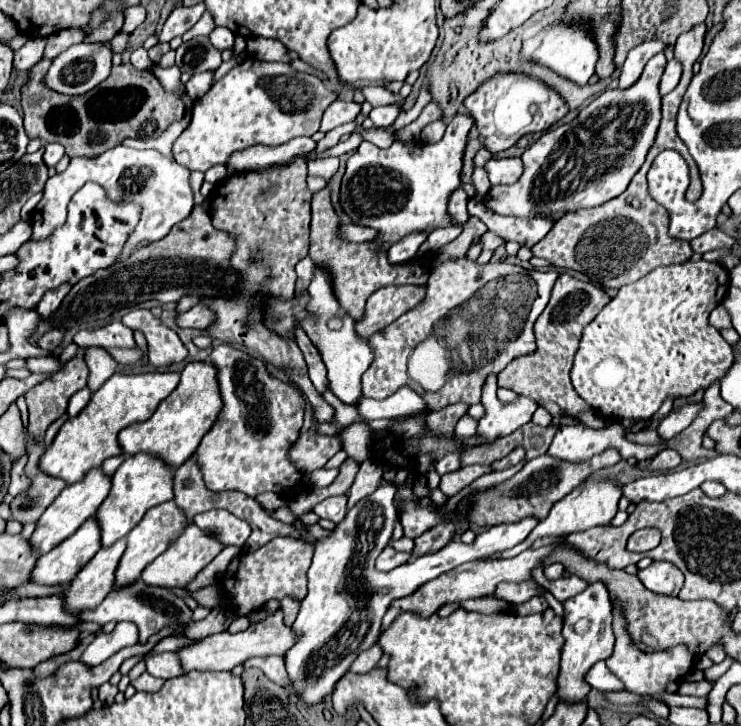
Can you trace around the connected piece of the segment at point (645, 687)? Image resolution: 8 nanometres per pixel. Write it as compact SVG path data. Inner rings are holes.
M614 606L614 636L616 636L616 646L614 646L612 656L606 660L606 666L634 694L664 692L668 682L682 680L682 676L690 674L690 670L692 670L692 658L694 656L686 650L686 646L674 646L672 650L662 650L662 652L652 652L652 654L644 654L644 652L636 650L624 632L624 618L620 618L620 612L616 606Z

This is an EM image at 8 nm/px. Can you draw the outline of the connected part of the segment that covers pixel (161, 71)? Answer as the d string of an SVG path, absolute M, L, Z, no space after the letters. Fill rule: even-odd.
M154 64L152 72L156 74L156 78L160 78L162 86L164 86L168 92L174 92L174 94L176 94L176 88L180 86L180 70L178 70L176 66L162 68L160 64Z

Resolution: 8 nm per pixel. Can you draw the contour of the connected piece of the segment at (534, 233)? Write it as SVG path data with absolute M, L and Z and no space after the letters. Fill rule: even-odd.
M477 198L468 201L467 210L470 216L480 218L488 226L488 230L496 232L504 240L514 240L518 244L524 244L526 248L532 248L536 242L540 242L554 226L552 218L500 216L488 209L482 200Z

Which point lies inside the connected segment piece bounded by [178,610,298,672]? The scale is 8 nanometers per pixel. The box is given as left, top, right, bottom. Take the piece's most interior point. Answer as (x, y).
(223, 651)

